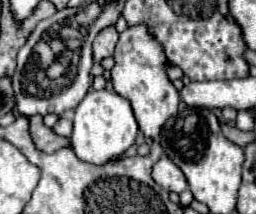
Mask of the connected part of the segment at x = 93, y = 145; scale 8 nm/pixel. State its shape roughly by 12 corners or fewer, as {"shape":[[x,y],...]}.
{"shape":[[90,90],[74,112],[72,150],[106,164],[138,134],[132,106]]}

